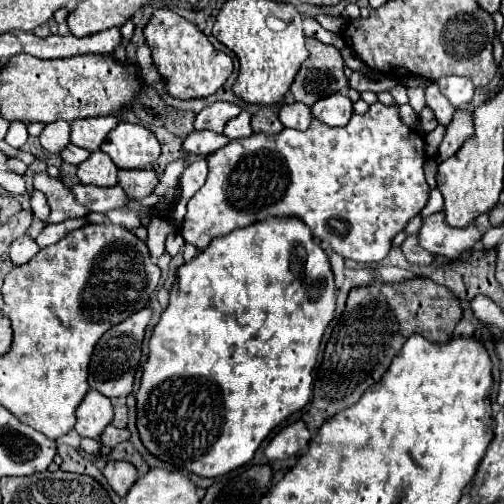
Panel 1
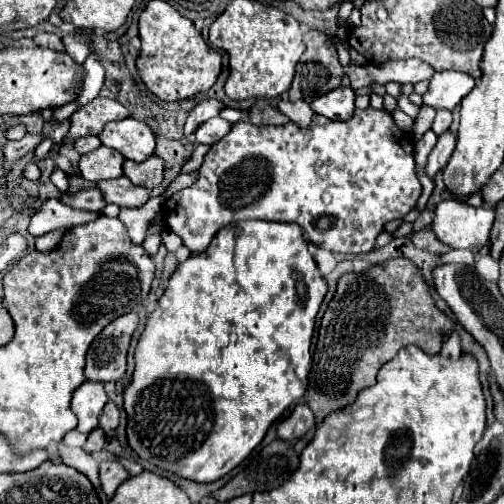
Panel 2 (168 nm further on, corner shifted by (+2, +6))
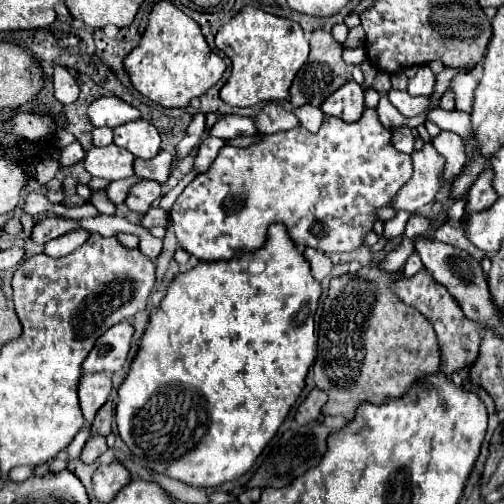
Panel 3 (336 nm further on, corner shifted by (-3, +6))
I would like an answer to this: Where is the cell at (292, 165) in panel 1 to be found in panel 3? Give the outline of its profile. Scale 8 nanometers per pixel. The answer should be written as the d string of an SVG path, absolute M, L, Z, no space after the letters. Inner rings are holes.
M366 109L356 123L326 117L316 135L298 125L290 131L264 135L260 143L246 149L222 147L208 171L196 175L170 209L170 225L178 245L200 261L228 261L258 251L266 243L268 227L282 223L298 247L314 247L324 253L358 249L364 235L372 231L376 221L374 211L386 207L394 193L412 177L412 157L394 149L390 137L390 129L382 127L376 111Z

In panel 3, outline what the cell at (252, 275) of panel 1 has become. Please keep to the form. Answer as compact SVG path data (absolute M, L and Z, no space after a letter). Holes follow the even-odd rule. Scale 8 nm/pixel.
M272 225L268 229L268 241L262 249L250 255L238 255L230 261L214 261L214 263L198 263L194 269L186 273L178 273L176 279L170 283L166 297L162 299L160 307L150 315L150 323L142 335L140 351L136 353L132 367L118 387L118 403L116 403L116 421L122 441L128 445L128 449L144 459L148 467L154 473L166 475L170 479L178 479L184 485L190 487L218 487L226 481L238 479L244 475L258 455L264 451L264 447L270 443L270 439L276 435L278 427L284 423L286 415L290 413L290 407L296 403L304 389L304 379L310 369L310 365L316 359L316 335L314 335L314 313L320 299L320 283L310 273L310 263L304 259L304 255L288 241L288 233L284 233L284 225Z

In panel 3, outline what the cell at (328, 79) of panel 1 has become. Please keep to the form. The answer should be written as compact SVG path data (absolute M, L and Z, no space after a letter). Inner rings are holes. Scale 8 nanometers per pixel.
M316 29L310 39L308 61L302 65L302 69L296 73L292 81L290 103L292 107L302 107L302 105L320 107L328 95L332 95L346 83L346 79L348 79L348 73L346 73L346 63L342 59L342 45L330 33Z

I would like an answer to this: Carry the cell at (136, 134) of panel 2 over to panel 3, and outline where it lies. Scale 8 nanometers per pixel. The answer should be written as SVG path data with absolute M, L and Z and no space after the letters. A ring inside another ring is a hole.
M144 119L116 127L114 143L140 159L152 159L160 151L160 135L156 127Z

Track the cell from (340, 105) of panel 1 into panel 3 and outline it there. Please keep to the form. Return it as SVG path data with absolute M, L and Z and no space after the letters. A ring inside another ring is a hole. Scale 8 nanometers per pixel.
M356 81L344 83L336 93L332 93L320 107L326 115L340 117L354 123L364 113L364 89Z

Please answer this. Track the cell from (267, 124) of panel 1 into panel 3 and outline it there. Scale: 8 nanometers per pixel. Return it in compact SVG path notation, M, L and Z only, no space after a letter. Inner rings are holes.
M268 103L258 117L254 119L258 133L262 135L270 135L270 133L278 133L278 131L288 131L294 129L300 121L294 117L294 113L286 111L280 103Z

